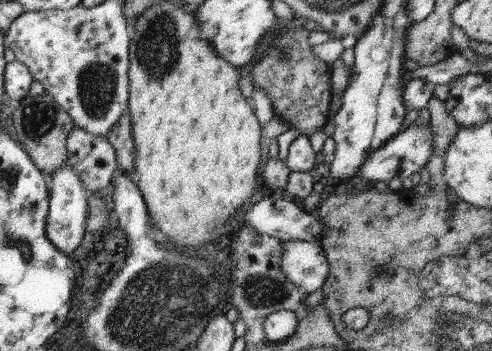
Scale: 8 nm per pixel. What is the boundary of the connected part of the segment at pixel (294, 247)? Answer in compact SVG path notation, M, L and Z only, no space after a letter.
M285 241L282 266L288 280L309 294L322 287L330 274L324 251L318 242Z

